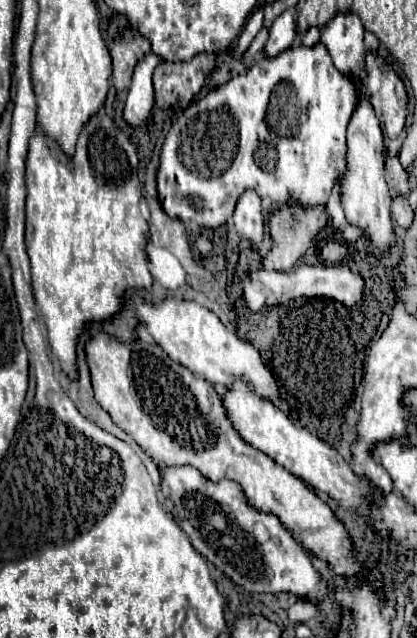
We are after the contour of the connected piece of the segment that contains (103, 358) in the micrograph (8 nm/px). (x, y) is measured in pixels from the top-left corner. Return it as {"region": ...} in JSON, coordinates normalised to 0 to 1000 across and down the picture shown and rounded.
{"region":[[[249,519],[221,525],[216,534],[206,538],[201,550],[206,550],[211,575],[216,575],[221,610],[225,610],[230,629],[240,632],[240,638],[249,644],[259,644],[269,660],[293,676],[317,682],[317,688],[374,726],[393,726],[403,732],[460,729],[489,748],[508,751],[508,754],[552,751],[552,754],[576,757],[600,792],[609,792],[624,801],[657,804],[676,817],[676,823],[710,842],[710,848],[724,851],[729,861],[748,864],[758,873],[787,879],[796,886],[801,898],[844,904],[844,901],[859,901],[868,895],[863,882],[854,882],[844,848],[839,848],[825,823],[801,810],[796,798],[772,782],[763,782],[734,763],[734,757],[724,751],[695,745],[681,732],[662,729],[638,710],[609,704],[604,697],[590,697],[576,688],[576,682],[556,672],[552,660],[542,657],[528,622],[523,622],[518,610],[508,607],[508,600],[470,591],[456,578],[446,578],[441,572],[432,572],[422,566],[412,572],[412,563],[379,541],[374,541],[374,563],[326,563],[317,556],[317,544],[302,544],[302,538],[288,538],[278,528],[269,528],[264,522],[249,522]]]}

